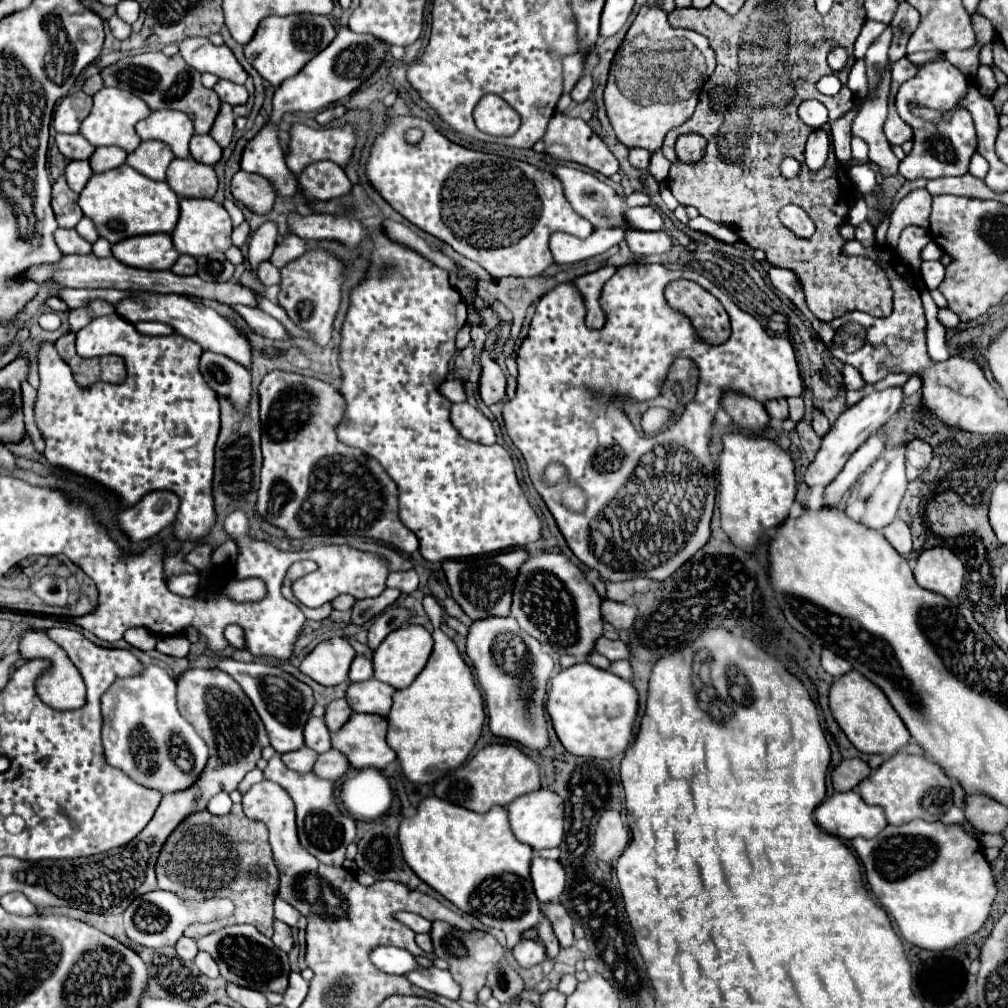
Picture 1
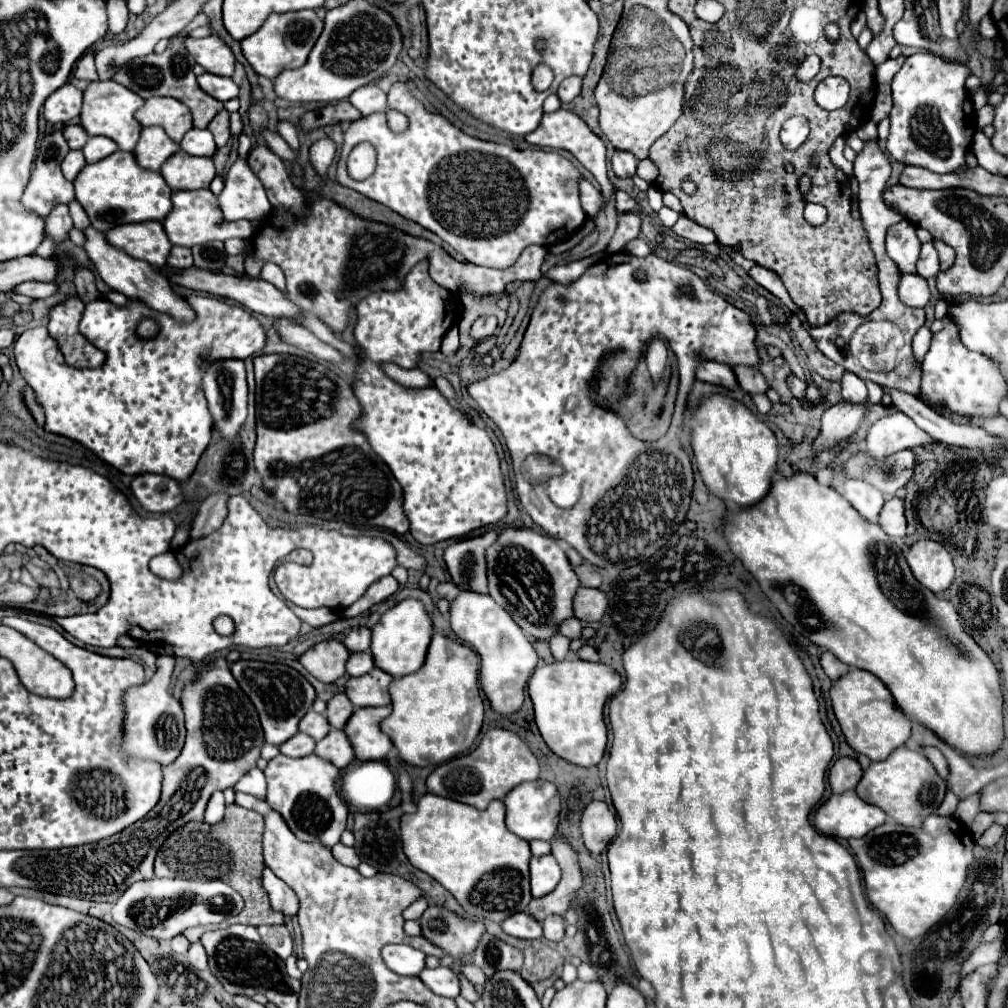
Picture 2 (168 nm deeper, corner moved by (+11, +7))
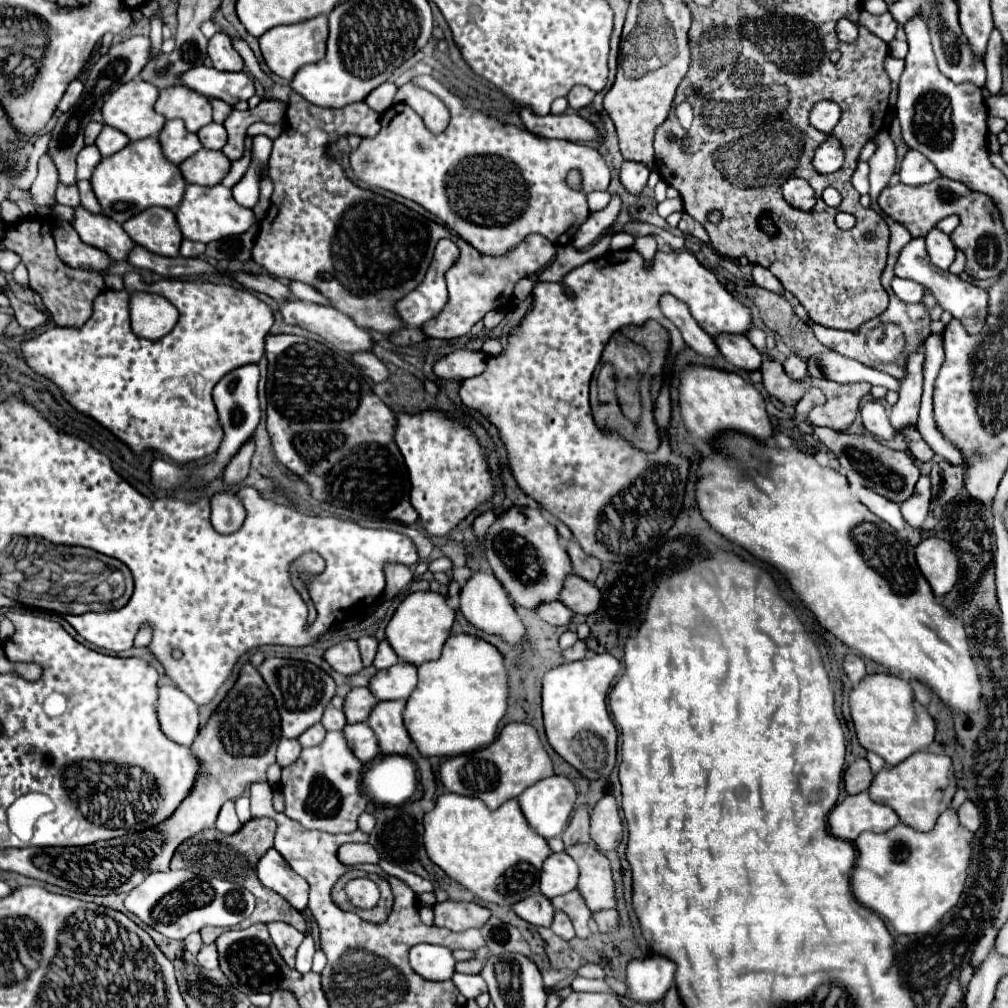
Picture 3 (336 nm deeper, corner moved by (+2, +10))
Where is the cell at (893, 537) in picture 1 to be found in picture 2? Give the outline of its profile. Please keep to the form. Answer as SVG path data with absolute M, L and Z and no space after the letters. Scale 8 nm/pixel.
M891 499L883 505L883 509L879 513L879 525L891 539L905 537L907 523L905 523L905 515L903 515L903 499Z

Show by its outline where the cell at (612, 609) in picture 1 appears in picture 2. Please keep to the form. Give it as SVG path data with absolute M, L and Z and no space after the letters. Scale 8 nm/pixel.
M581 587L573 599L575 617L585 623L597 623L609 609L609 597L599 589Z

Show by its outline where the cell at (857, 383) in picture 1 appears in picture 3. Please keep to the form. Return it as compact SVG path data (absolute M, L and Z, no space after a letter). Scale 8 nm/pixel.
M870 400L862 406L860 410L862 414L862 422L864 422L864 428L874 434L878 440L884 440L884 442L890 442L896 438L896 430L894 426L890 424L890 418L884 410L884 406L878 402L878 400Z

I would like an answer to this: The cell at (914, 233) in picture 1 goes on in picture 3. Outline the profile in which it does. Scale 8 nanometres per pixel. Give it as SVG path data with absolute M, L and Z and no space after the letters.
M912 238L912 240L902 248L902 252L900 252L900 256L898 256L898 262L896 262L896 266L894 266L894 274L896 274L898 278L914 280L914 282L922 284L926 290L930 290L930 292L934 294L936 302L938 302L944 310L948 310L956 320L960 320L970 334L976 334L976 332L982 330L984 320L986 320L986 310L988 310L988 294L986 294L986 290L974 286L972 282L964 282L962 278L952 276L950 272L942 272L942 270L938 270L936 266L932 266L922 238Z

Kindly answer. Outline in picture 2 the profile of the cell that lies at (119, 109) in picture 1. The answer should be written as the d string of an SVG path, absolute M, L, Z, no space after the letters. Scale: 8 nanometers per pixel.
M95 81L89 83L87 89L83 91L83 109L81 109L81 127L85 127L85 131L95 137L95 135L103 135L113 139L121 151L131 151L139 139L141 133L141 125L133 119L133 113L143 105L145 101L135 95L133 91L125 89L123 85L115 83L115 81Z

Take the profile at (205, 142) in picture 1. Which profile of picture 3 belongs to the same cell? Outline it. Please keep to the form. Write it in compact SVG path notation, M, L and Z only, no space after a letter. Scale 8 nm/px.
M208 124L198 130L198 138L204 148L208 150L222 150L226 144L226 128L222 124Z

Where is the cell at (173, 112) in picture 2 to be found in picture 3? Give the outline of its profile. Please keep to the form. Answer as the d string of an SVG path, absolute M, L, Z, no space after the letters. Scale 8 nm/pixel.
M180 84L162 88L154 110L158 114L166 116L168 120L182 118L186 122L186 128L192 132L198 132L198 128L212 122L210 100L186 86L180 86Z

